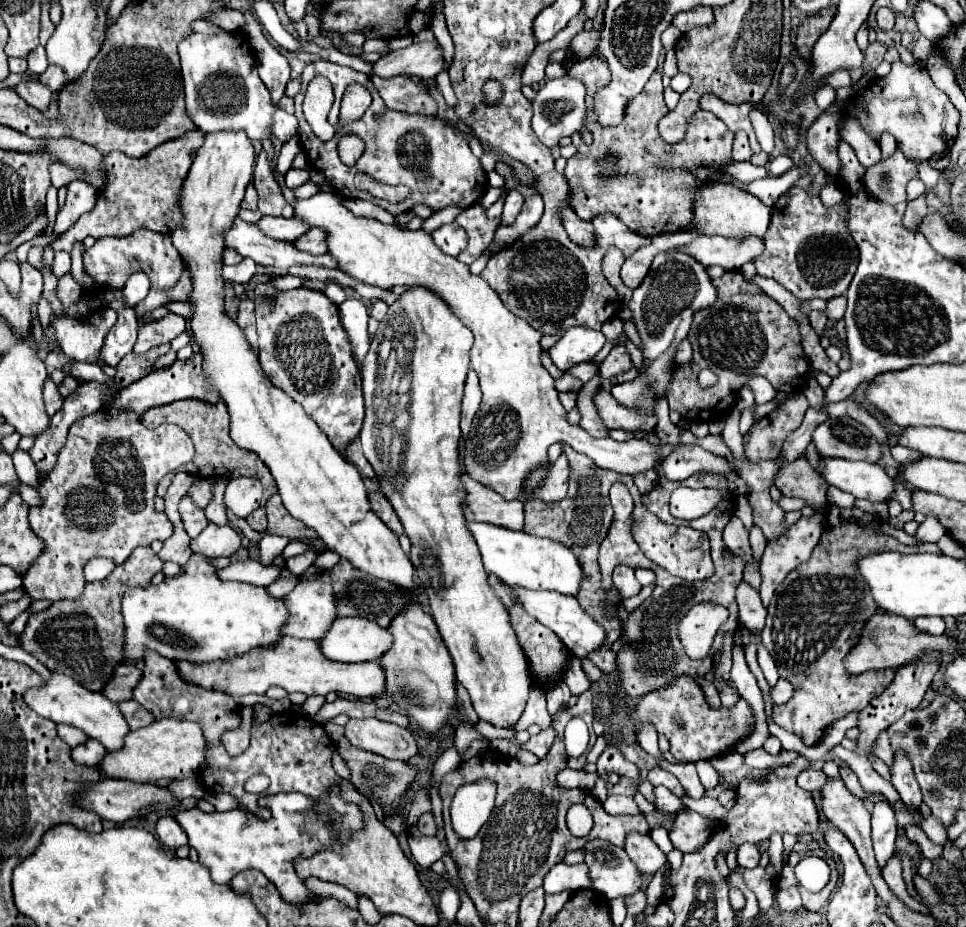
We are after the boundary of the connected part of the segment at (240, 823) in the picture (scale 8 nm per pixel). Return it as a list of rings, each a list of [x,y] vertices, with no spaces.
[[[332,785],[326,799],[312,801],[302,793],[276,793],[262,797],[262,807],[272,811],[268,821],[240,809],[226,813],[204,813],[198,807],[178,811],[176,821],[188,835],[188,845],[200,853],[200,863],[210,869],[210,875],[218,883],[228,883],[242,869],[258,867],[278,889],[280,897],[292,905],[304,905],[304,901],[318,901],[296,875],[294,859],[312,857],[318,851],[326,851],[334,845],[346,845],[354,831],[364,829],[364,817],[360,807],[348,803],[340,795],[340,787]]]

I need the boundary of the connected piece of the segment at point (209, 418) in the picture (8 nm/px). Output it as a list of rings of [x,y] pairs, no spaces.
[[[198,401],[170,403],[170,405],[162,405],[162,407],[154,407],[154,409],[146,411],[142,415],[142,423],[148,429],[156,429],[162,423],[174,423],[174,425],[182,427],[188,433],[188,437],[194,443],[196,455],[194,455],[194,459],[188,465],[180,467],[178,471],[186,471],[186,473],[192,473],[196,477],[214,477],[214,479],[218,479],[218,477],[232,479],[232,477],[242,477],[242,475],[244,477],[258,477],[262,481],[264,493],[268,497],[278,493],[270,471],[258,459],[258,455],[254,455],[252,451],[238,449],[234,445],[234,441],[230,439],[230,435],[228,435],[228,431],[230,431],[230,417],[228,417],[228,409],[226,409],[224,403],[218,403],[218,405],[208,405],[208,403],[198,403]]]

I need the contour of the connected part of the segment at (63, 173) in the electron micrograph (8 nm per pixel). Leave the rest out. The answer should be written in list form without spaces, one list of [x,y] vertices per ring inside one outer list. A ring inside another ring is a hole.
[[[52,161],[50,163],[50,179],[52,179],[52,185],[56,185],[58,189],[68,185],[72,181],[72,177],[84,177],[84,171],[72,169],[62,161]]]

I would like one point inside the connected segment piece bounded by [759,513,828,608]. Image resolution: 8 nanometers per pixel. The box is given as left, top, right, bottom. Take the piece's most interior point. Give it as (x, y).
(781, 556)

